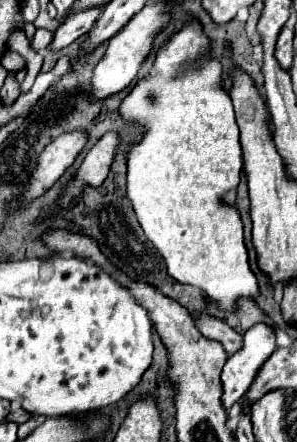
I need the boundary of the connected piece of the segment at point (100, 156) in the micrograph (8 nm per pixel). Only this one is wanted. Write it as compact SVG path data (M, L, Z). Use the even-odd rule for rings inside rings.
M105 134L85 156L83 164L79 166L75 180L67 186L65 196L61 198L61 206L69 208L71 200L75 196L79 196L79 192L83 190L83 186L99 186L109 172L109 166L113 162L115 156L115 148L117 148L117 134Z

